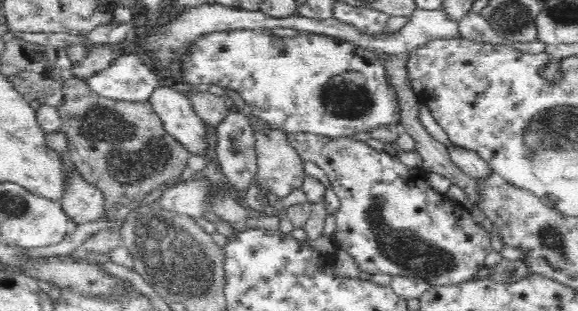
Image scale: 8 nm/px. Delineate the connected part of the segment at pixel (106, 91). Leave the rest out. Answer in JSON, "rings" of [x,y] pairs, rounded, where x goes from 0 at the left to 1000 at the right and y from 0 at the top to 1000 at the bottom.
{"rings":[[[235,170],[206,180],[147,260],[166,309],[221,328],[254,328],[273,273],[270,232]]]}

